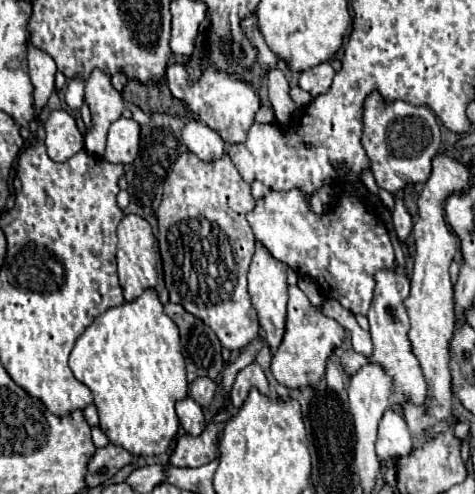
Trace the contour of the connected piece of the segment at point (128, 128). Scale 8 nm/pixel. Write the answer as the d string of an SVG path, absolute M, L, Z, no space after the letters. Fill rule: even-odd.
M117 119L107 133L107 149L103 159L113 165L131 163L137 157L139 125L133 119Z

